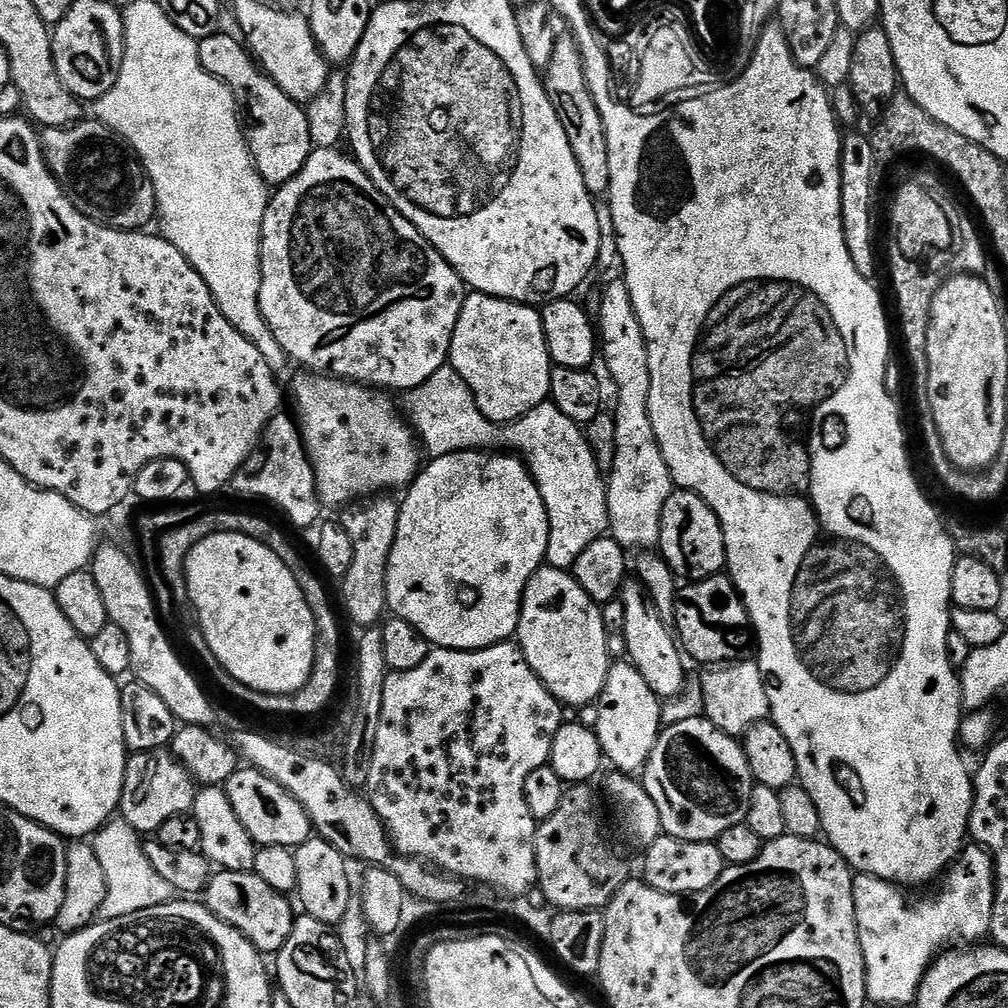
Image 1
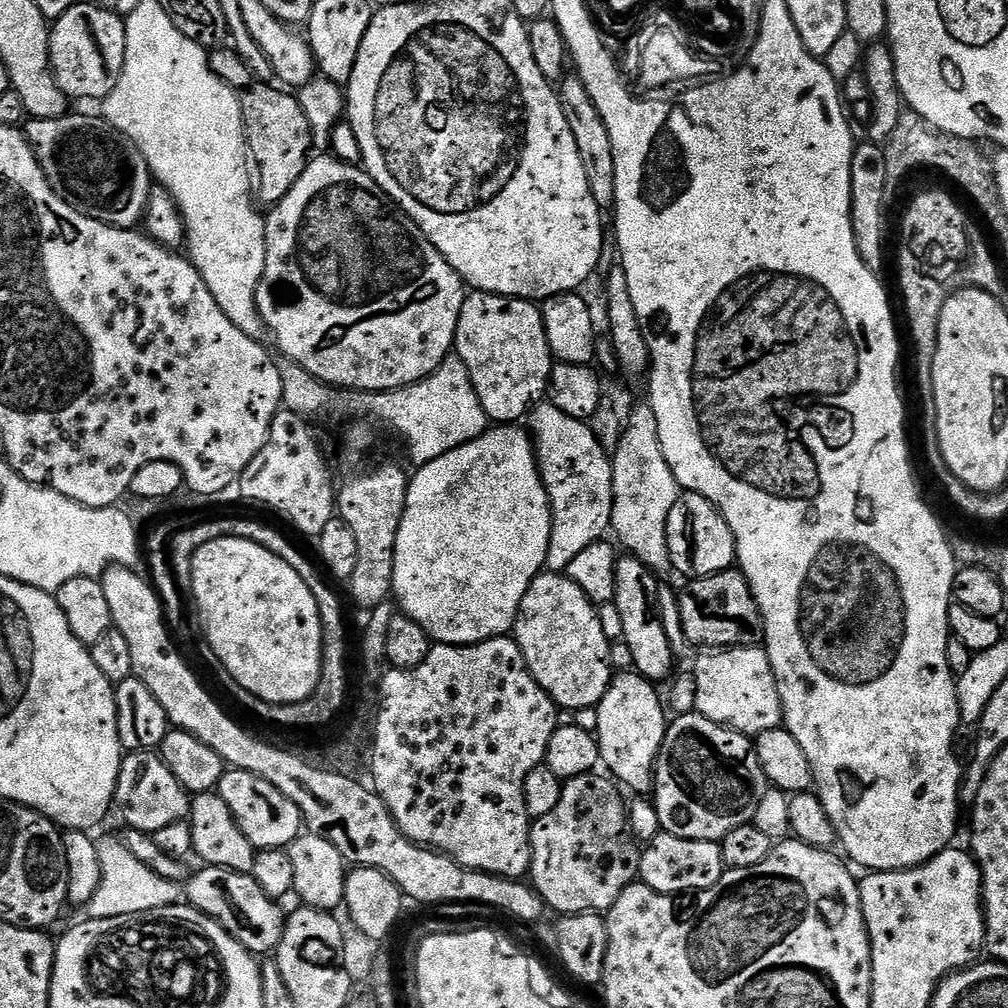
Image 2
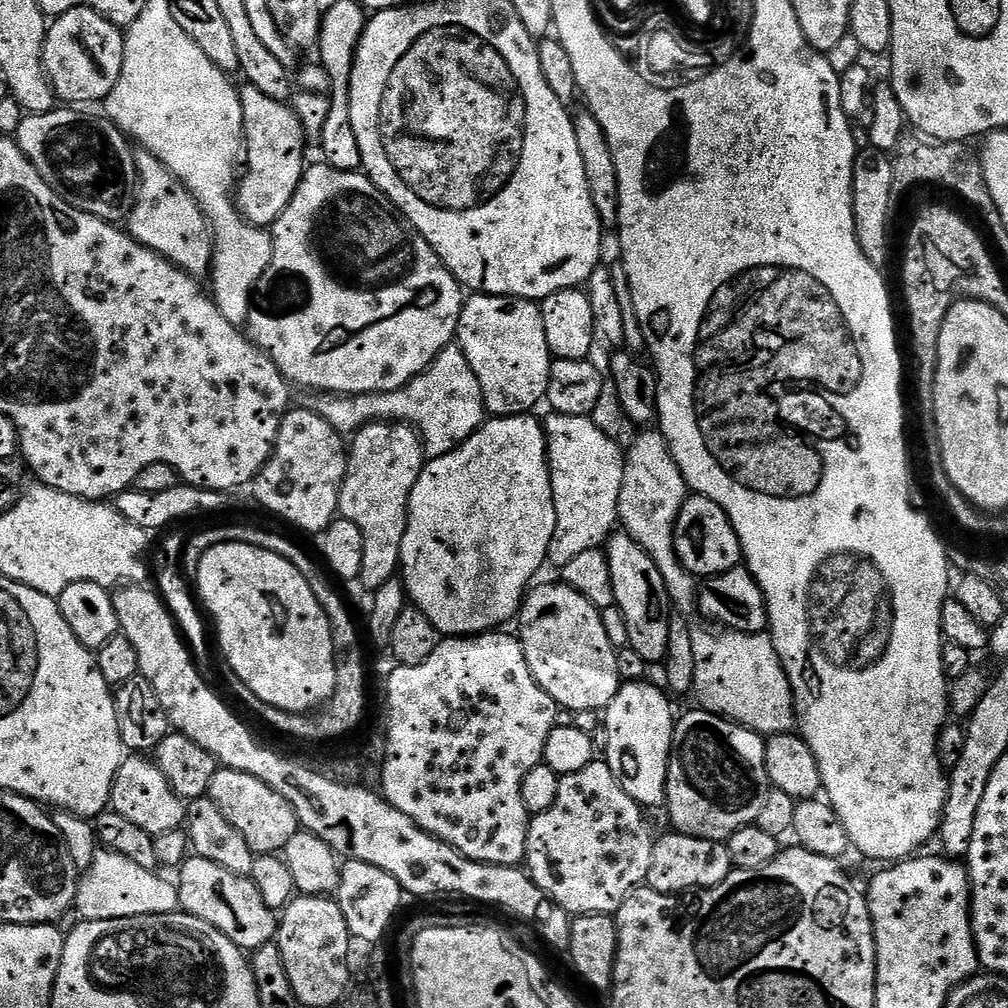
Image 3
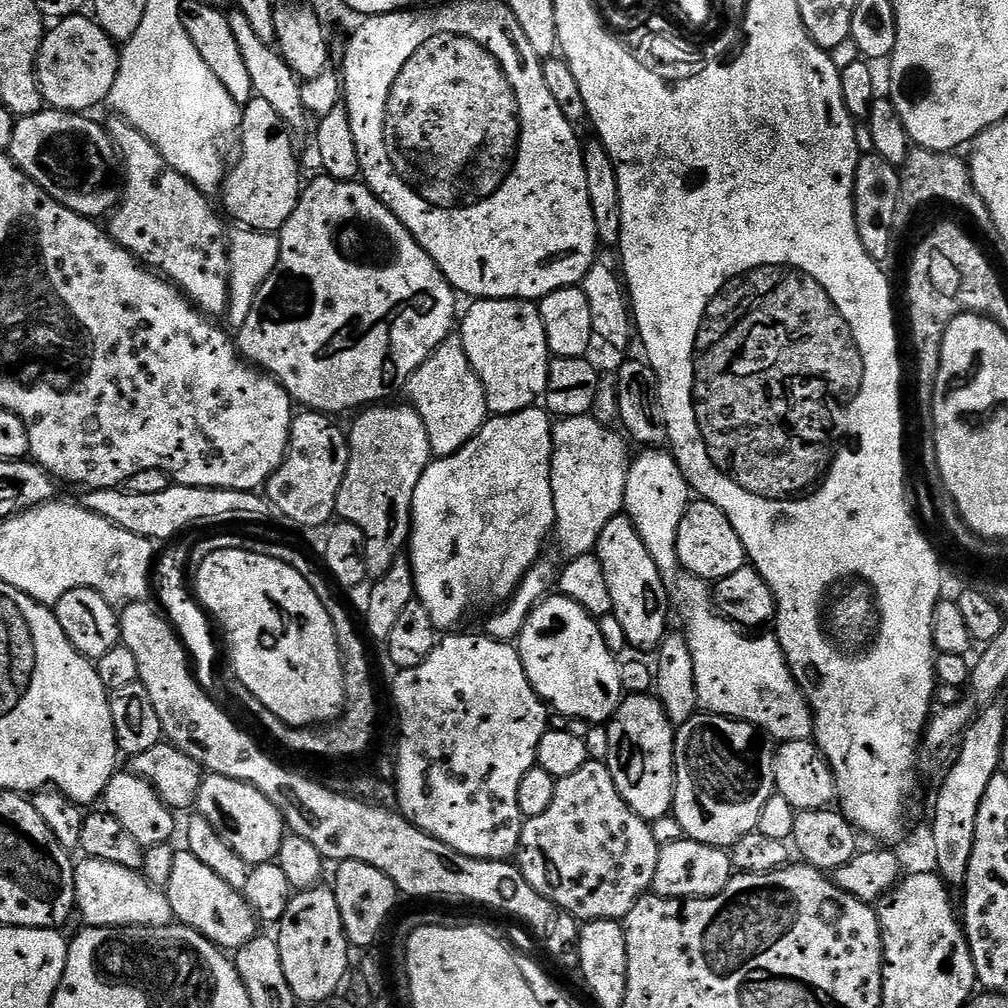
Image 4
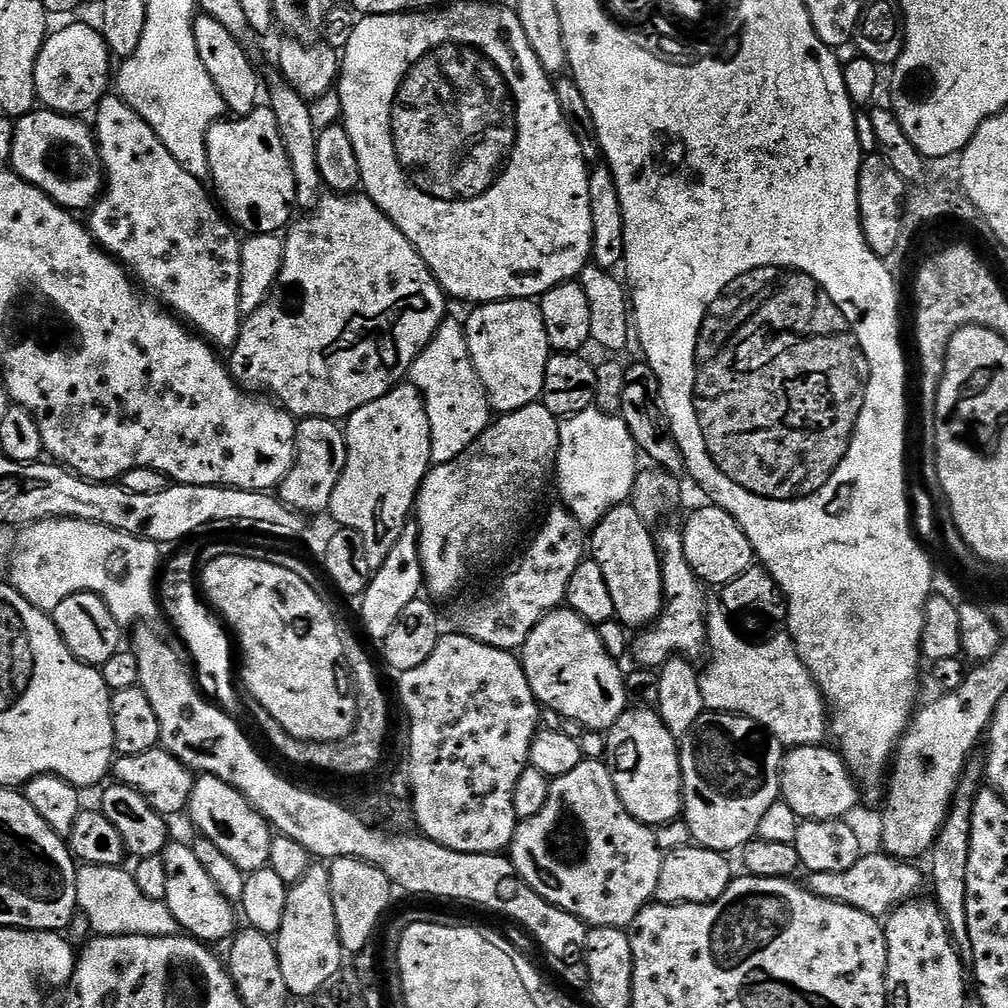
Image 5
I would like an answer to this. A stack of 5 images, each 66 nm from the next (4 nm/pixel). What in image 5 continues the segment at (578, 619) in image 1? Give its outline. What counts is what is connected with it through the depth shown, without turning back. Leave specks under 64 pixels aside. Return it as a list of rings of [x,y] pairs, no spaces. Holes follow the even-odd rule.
[[[567,606],[549,612],[530,630],[518,659],[537,704],[592,732],[607,733],[629,707],[625,673],[619,663],[602,646],[599,631]]]

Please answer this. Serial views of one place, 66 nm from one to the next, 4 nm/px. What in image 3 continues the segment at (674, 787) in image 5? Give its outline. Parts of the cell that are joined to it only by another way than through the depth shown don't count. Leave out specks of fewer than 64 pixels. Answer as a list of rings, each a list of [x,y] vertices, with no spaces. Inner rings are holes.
[[[644,680],[630,681],[628,683],[621,683],[618,694],[614,694],[614,702],[610,702],[610,706],[605,708],[602,713],[602,719],[604,719],[604,748],[602,744],[602,752],[606,757],[606,763],[610,766],[610,770],[614,774],[614,778],[618,778],[618,782],[621,784],[622,788],[625,790],[626,794],[630,796],[640,807],[644,810],[649,810],[649,808],[656,808],[665,803],[666,797],[668,795],[668,755],[672,753],[672,729],[674,727],[674,715],[672,716],[672,704],[668,699],[670,699],[669,693],[665,691],[663,687],[655,688],[654,685],[648,684]]]

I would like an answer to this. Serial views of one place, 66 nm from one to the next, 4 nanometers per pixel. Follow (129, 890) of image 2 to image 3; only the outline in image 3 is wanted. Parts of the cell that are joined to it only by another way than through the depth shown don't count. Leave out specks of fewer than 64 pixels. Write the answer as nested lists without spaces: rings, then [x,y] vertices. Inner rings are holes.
[[[98,848],[94,862],[84,877],[77,883],[75,911],[81,919],[108,921],[118,918],[139,916],[163,917],[179,909],[176,884],[160,878],[160,874],[148,871],[142,866],[108,849]]]

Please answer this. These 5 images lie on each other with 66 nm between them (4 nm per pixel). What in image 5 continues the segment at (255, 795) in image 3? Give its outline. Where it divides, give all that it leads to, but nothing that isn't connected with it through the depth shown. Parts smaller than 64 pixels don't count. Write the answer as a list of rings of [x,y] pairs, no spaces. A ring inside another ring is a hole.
[[[203,774],[196,776],[186,816],[192,819],[193,826],[200,831],[197,833],[203,839],[214,842],[214,846],[218,846],[218,850],[222,850],[222,854],[226,854],[226,858],[238,866],[238,870],[247,874],[268,867],[273,829],[263,814],[242,793],[234,790],[234,786],[222,782],[222,778]]]

